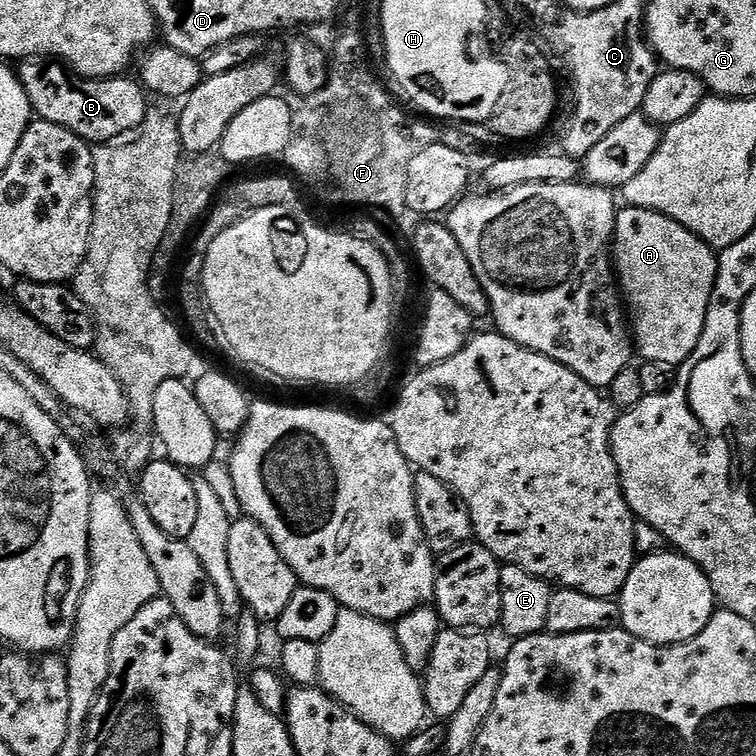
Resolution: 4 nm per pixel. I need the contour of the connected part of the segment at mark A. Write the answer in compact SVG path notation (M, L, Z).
M621 207L616 214L614 237L614 271L626 301L626 312L630 317L630 331L634 337L634 348L641 361L662 362L679 366L694 354L706 326L706 312L710 296L714 294L716 262L718 256L709 244L702 242L690 230L668 216L645 208Z

